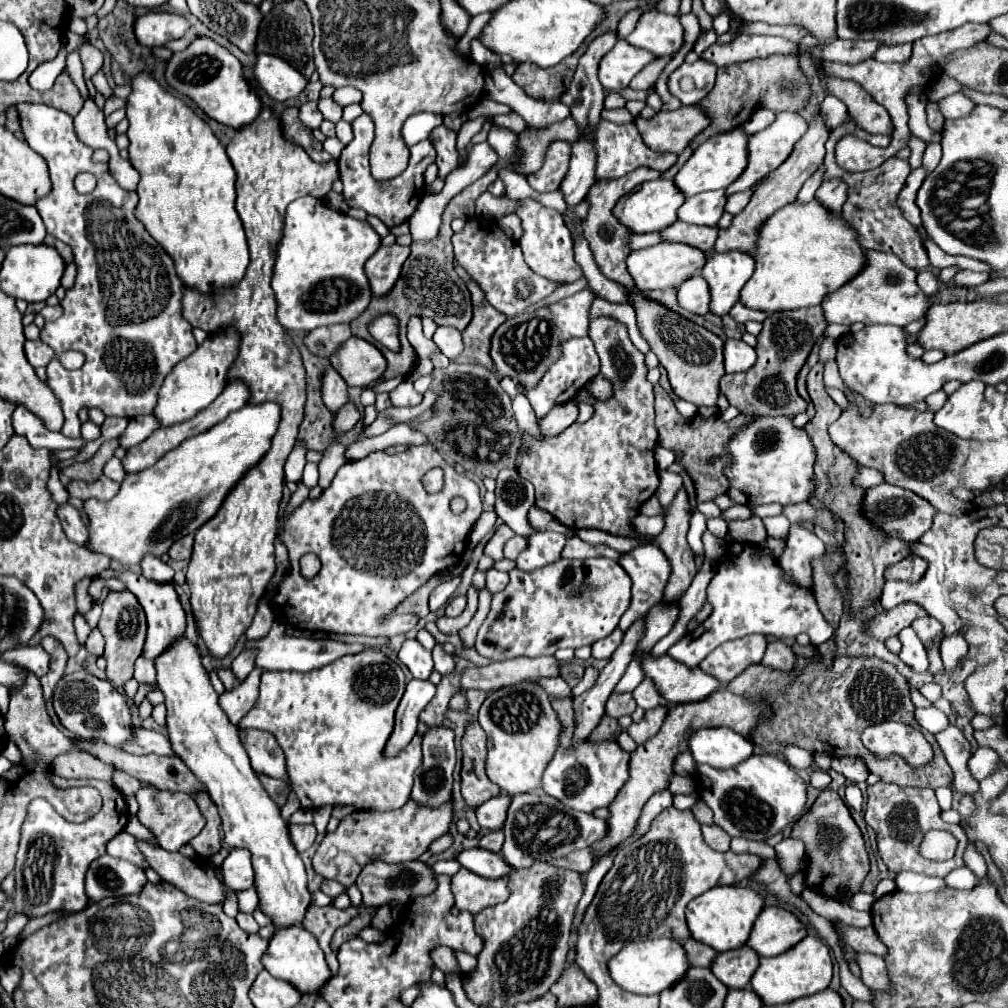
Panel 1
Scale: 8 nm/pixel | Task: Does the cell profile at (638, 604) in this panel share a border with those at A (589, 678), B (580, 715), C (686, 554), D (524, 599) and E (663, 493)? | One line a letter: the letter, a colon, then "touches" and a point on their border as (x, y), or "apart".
A: apart
B: touches (633, 624)
C: touches (669, 563)
D: touches (630, 590)
E: apart

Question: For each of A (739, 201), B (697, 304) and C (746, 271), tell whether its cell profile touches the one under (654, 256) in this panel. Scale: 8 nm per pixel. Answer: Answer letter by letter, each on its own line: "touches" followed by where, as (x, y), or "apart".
A: apart
B: touches (687, 279)
C: touches (704, 265)

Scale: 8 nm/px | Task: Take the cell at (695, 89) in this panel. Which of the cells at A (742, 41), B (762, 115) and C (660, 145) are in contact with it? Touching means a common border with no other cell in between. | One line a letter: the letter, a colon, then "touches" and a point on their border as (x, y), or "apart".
A: touches (709, 61)
B: apart
C: touches (690, 105)

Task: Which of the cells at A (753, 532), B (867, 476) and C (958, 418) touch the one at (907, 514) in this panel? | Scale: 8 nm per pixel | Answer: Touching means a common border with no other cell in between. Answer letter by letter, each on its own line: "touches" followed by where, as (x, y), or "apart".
A: apart
B: touches (874, 485)
C: apart

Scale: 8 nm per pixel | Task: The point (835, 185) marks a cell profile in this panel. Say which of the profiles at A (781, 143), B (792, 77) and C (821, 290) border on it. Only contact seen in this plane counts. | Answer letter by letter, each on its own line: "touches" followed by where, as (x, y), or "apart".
A: apart
B: apart
C: touches (825, 206)

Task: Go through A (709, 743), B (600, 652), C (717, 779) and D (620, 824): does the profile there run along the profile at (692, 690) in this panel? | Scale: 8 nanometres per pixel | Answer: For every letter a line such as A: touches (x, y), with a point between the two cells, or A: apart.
A: apart
B: apart
C: apart
D: touches (695, 701)

